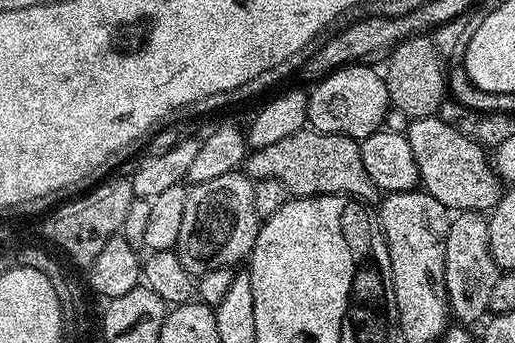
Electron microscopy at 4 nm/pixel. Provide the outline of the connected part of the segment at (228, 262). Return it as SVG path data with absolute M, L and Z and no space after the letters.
M230 171L225 177L196 183L188 190L174 253L191 276L204 275L209 269L235 267L250 256L261 222L253 205L254 188L254 182L246 174Z

